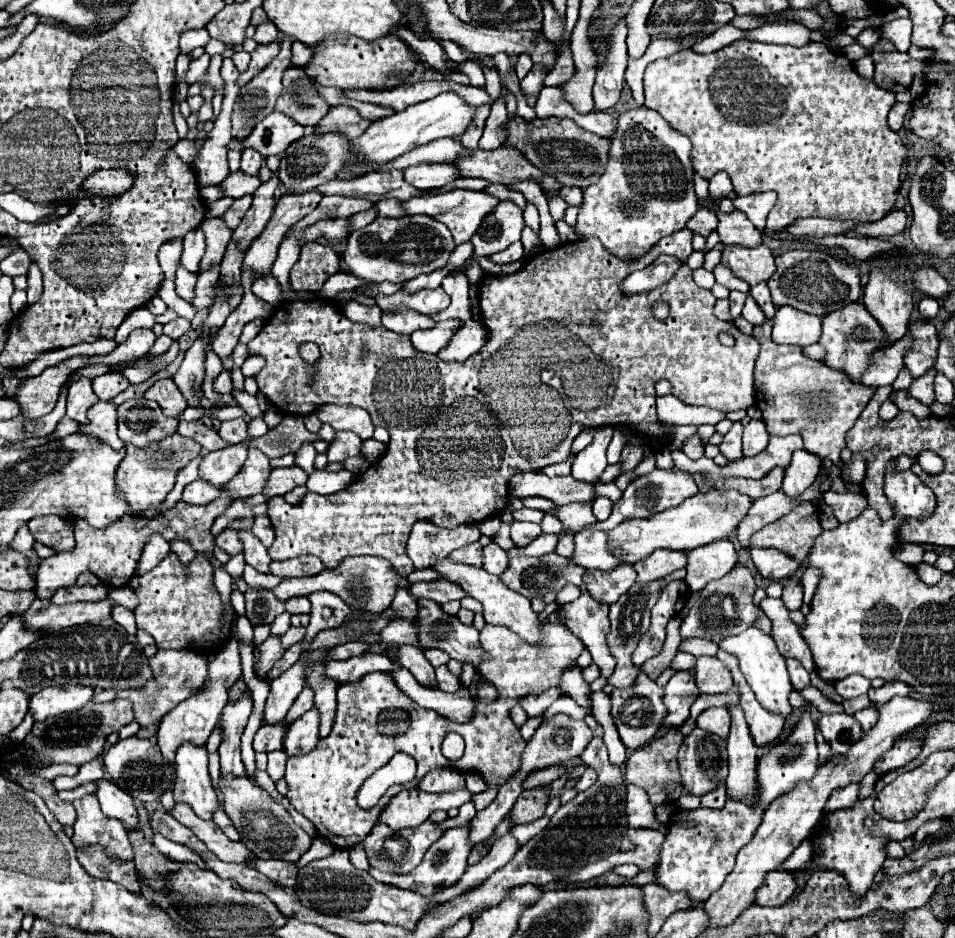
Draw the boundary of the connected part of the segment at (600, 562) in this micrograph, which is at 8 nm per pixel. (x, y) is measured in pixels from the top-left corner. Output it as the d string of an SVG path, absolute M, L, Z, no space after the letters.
M584 530L574 536L574 554L572 564L582 568L594 568L594 570L612 570L620 564L618 558L612 558L608 554L606 544L606 532L600 530Z

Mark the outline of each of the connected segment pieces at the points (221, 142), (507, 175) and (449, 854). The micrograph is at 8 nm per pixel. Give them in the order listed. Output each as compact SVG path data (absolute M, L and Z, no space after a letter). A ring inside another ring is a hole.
M224 58L224 64L222 64L220 74L222 74L222 80L224 80L224 84L226 84L226 86L224 86L222 110L220 110L216 122L214 122L214 128L212 128L208 140L204 142L200 154L198 154L196 162L194 162L194 170L196 170L196 178L198 178L198 184L200 184L200 186L218 186L230 172L236 172L238 166L240 166L240 152L228 152L228 142L232 140L232 136L230 136L230 114L232 114L232 106L234 106L236 96L238 96L238 90L240 90L238 84L236 84L240 72L236 70L236 66L232 64L230 58ZM226 152L228 152L228 162L226 162Z
M502 146L502 148L498 148L498 150L490 150L490 152L486 152L486 150L466 150L464 152L464 158L460 158L460 162L454 162L456 164L456 168L462 172L462 176L468 176L468 178L484 178L484 180L488 180L488 182L492 182L492 184L518 184L518 182L524 182L524 180L534 180L534 182L538 182L540 184L540 188L542 188L542 192L546 194L546 198L554 198L554 196L558 196L558 190L562 188L562 184L556 180L556 178L552 178L552 176L548 176L548 174L544 174L542 170L538 170L536 166L532 166L516 148L512 148L512 146Z
M468 826L466 828L456 828L456 830L448 830L448 834L444 834L444 838L440 838L438 842L434 842L430 848L428 848L428 852L426 852L426 856L424 856L424 860L422 860L422 864L420 866L416 866L416 870L412 870L410 874L388 874L388 872L380 872L378 868L370 868L370 874L376 878L376 880L380 880L380 882L384 882L384 884L392 884L392 886L396 886L396 888L402 888L402 890L414 890L414 892L418 892L418 894L422 894L422 896L432 896L434 892L438 892L440 888L448 888L448 886L454 886L460 878L462 878L462 874L464 874L464 870L466 870L466 858L468 858L468 854L470 854L470 844L468 844Z

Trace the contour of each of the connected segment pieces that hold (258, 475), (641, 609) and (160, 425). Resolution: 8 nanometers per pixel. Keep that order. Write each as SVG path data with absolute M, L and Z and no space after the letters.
M248 448L248 458L240 474L236 474L228 484L224 484L222 490L226 490L232 500L248 500L254 494L262 492L270 472L270 458L256 448Z
M680 568L680 570L668 574L668 576L662 578L662 580L654 580L654 582L648 582L648 584L638 584L638 582L636 582L626 594L622 594L622 596L618 598L618 602L614 602L614 604L610 606L612 630L610 630L610 636L608 636L608 646L610 646L610 650L612 650L612 656L616 658L616 670L614 670L614 674L608 678L608 684L610 684L610 686L614 686L614 688L628 688L628 684L632 684L632 682L636 680L636 676L646 670L646 668L634 666L632 660L630 660L630 656L632 656L632 652L636 650L640 636L642 636L642 634L648 630L648 626L650 626L650 610L652 610L652 606L658 602L660 592L662 592L672 580L684 580L684 576L686 576L686 570Z
M126 400L118 406L118 436L124 442L146 446L148 442L160 442L160 438L166 438L168 434L174 434L174 432L176 432L176 420L166 418L160 406L152 400L142 400L138 404L134 404L134 400Z

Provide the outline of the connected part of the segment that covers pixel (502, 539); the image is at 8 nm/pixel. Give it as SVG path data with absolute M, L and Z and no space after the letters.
M502 524L500 530L494 534L492 540L494 540L498 546L502 546L502 550L510 550L510 548L514 548L514 542L510 540L510 526L508 526L508 524Z

